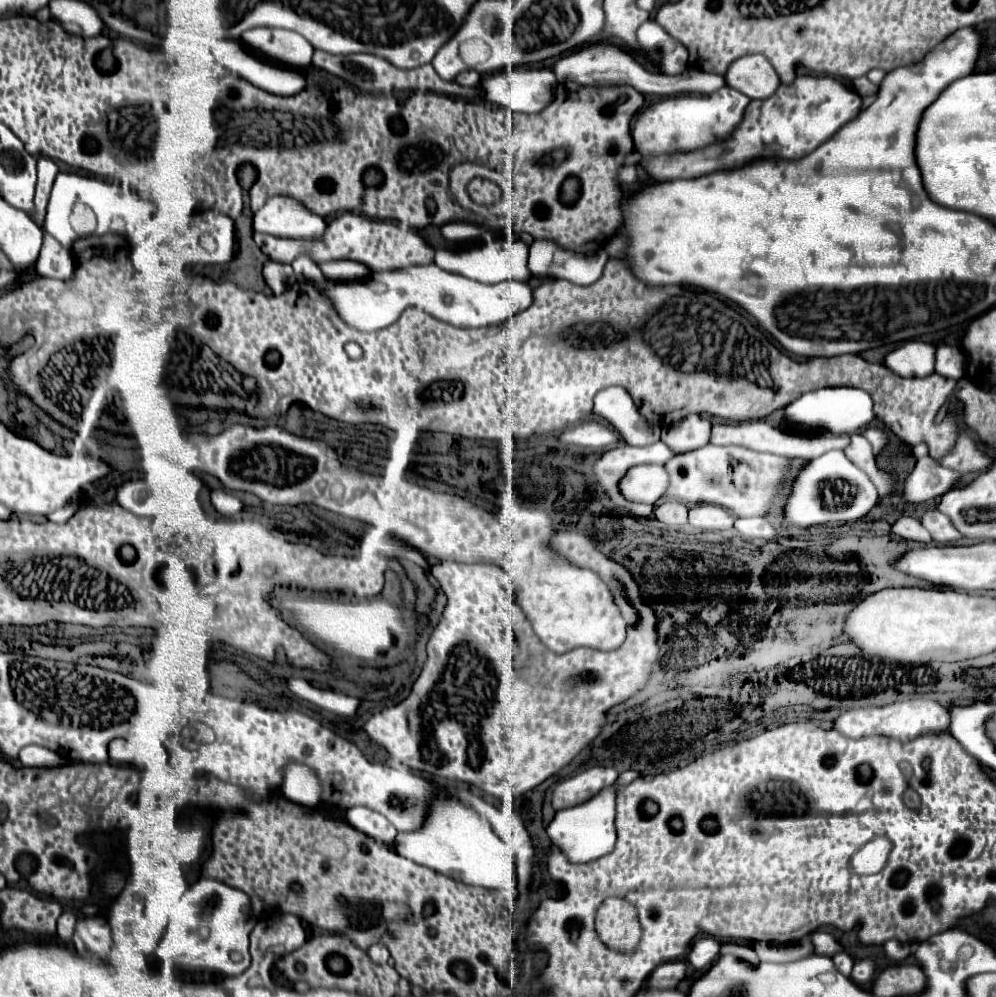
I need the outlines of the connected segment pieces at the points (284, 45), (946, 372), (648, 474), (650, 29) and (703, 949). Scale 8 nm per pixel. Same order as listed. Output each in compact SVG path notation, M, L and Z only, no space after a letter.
M253 28L247 30L241 38L253 50L259 50L265 56L283 62L291 68L303 70L311 64L313 46L297 32L279 28Z
M938 343L935 350L935 372L953 380L959 380L966 374L966 356L957 346Z
M633 466L619 482L619 492L629 502L655 504L667 488L667 472L659 466Z
M647 20L639 30L637 30L637 38L639 38L639 44L643 48L661 48L661 44L669 44L673 42L673 38L663 30L659 28L659 24L655 20Z
M701 938L691 948L689 964L693 964L695 968L707 968L719 958L719 952L721 952L719 940L715 940L715 938Z

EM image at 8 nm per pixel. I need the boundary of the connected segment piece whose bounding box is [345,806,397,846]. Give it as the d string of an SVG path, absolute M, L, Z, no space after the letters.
M353 806L345 812L345 820L351 822L351 826L355 826L357 830L369 834L371 838L375 838L387 846L393 846L397 830L391 826L391 822L383 814L371 810L371 808L365 808L365 806Z

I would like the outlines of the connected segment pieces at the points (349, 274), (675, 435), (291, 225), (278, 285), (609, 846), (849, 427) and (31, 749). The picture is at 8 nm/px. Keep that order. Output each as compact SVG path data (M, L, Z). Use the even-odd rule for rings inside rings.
M323 262L323 274L331 280L351 280L351 278L363 278L367 274L367 266L359 262Z
M689 414L683 418L683 422L675 422L673 426L663 428L661 432L661 440L675 450L677 454L687 452L687 450L695 450L701 448L705 444L709 444L709 436L711 436L711 420L709 418L701 418L695 414Z
M273 196L253 215L252 226L275 238L315 242L323 238L327 222L289 196Z
M267 260L263 264L263 278L267 286L273 290L273 294L281 294L287 286L294 283L294 271L290 264L277 264Z
M627 770L621 772L617 782L613 786L607 786L605 790L601 790L595 798L573 806L573 808L565 808L559 810L546 828L551 843L559 846L561 851L575 864L585 864L591 862L595 858L601 858L605 854L609 854L615 846L615 790L631 780L635 780L639 776L639 772L635 770Z
M849 386L817 388L811 392L805 392L793 404L789 404L785 408L785 418L795 424L825 428L833 434L853 434L853 432L861 432L861 428L867 428L875 420L873 398L869 392L861 388L849 388Z
M27 746L21 750L19 760L23 766L59 766L65 764L67 760L59 758L53 750L47 750L43 746Z

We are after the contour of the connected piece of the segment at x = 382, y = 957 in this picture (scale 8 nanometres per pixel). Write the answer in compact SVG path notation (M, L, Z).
M371 946L371 948L367 950L367 954L369 954L371 960L375 960L377 964L387 964L387 960L389 960L389 952L387 952L385 946Z

